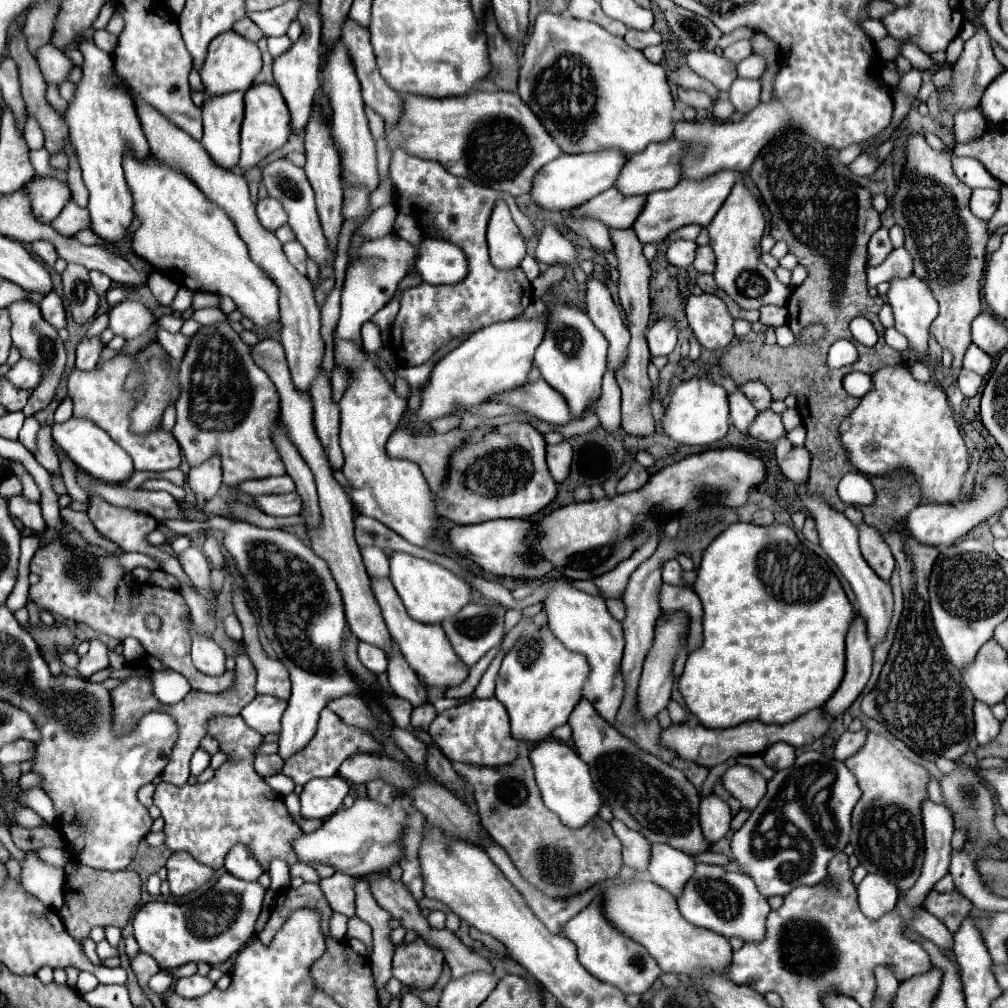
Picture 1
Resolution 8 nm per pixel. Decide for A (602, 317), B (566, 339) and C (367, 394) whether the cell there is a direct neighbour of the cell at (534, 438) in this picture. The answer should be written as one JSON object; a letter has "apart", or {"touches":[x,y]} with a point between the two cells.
{"A":"apart","B":"apart","C":{"touches":[434,506]}}

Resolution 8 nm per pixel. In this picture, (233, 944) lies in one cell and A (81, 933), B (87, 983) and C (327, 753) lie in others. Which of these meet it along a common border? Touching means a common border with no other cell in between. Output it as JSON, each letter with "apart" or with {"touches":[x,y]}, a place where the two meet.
{"A":{"touches":[133,912]},"B":"apart","C":"apart"}

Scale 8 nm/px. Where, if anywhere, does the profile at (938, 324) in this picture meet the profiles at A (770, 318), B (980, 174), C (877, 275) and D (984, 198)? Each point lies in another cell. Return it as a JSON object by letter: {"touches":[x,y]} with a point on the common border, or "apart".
{"A":"apart","B":{"touches":[957,174]},"C":{"touches":[911,259]},"D":{"touches":[972,211]}}

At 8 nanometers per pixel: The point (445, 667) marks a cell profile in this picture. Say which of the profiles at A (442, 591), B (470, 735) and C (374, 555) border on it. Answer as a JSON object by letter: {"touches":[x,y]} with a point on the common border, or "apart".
{"A":{"touches":[406,608]},"B":"apart","C":{"touches":[380,579]}}

